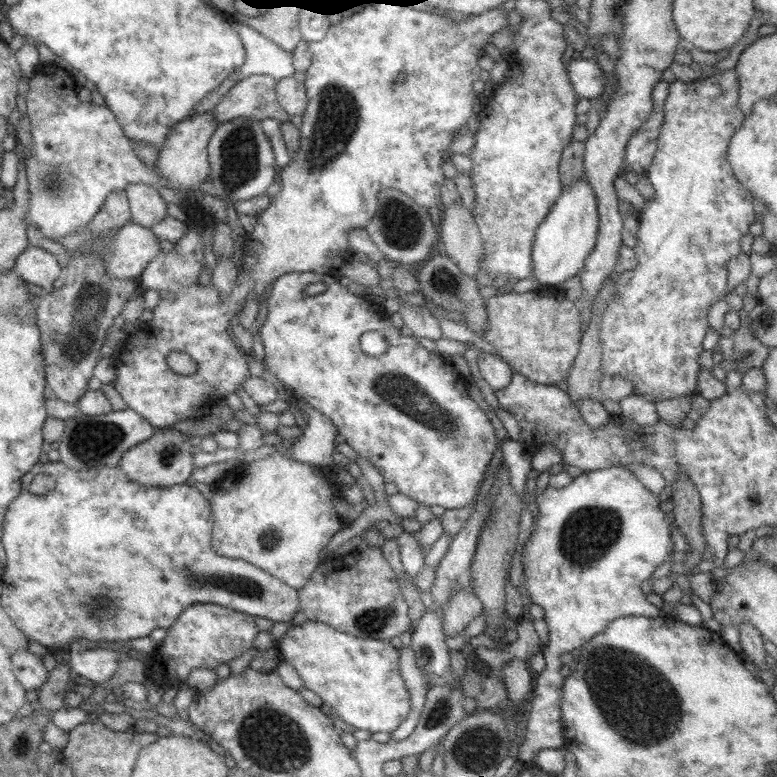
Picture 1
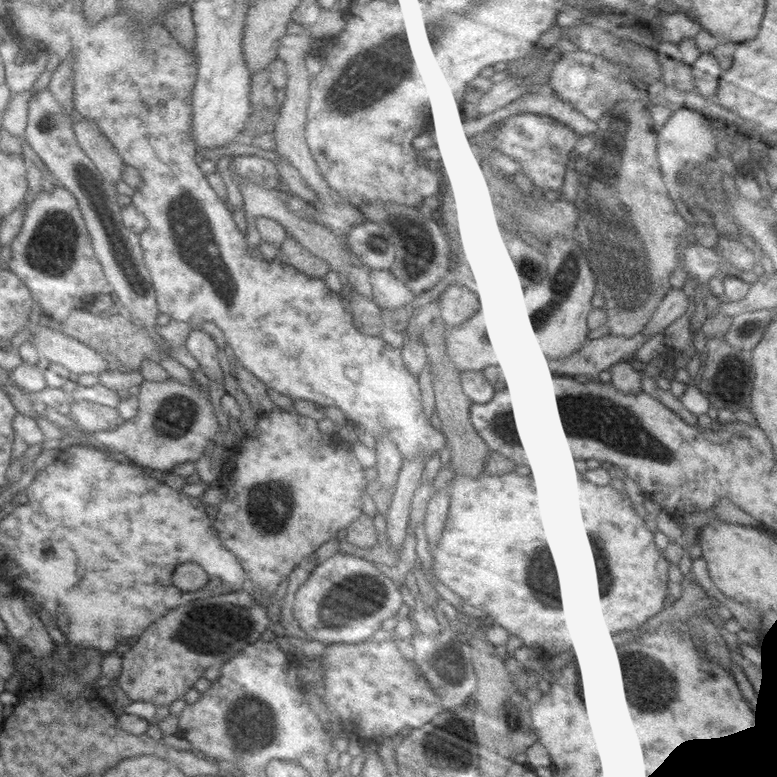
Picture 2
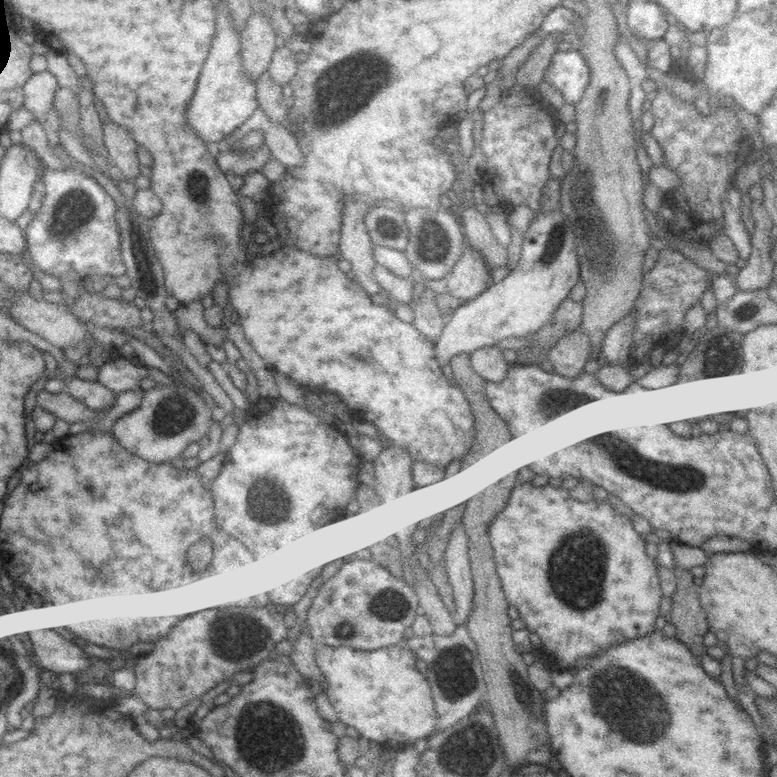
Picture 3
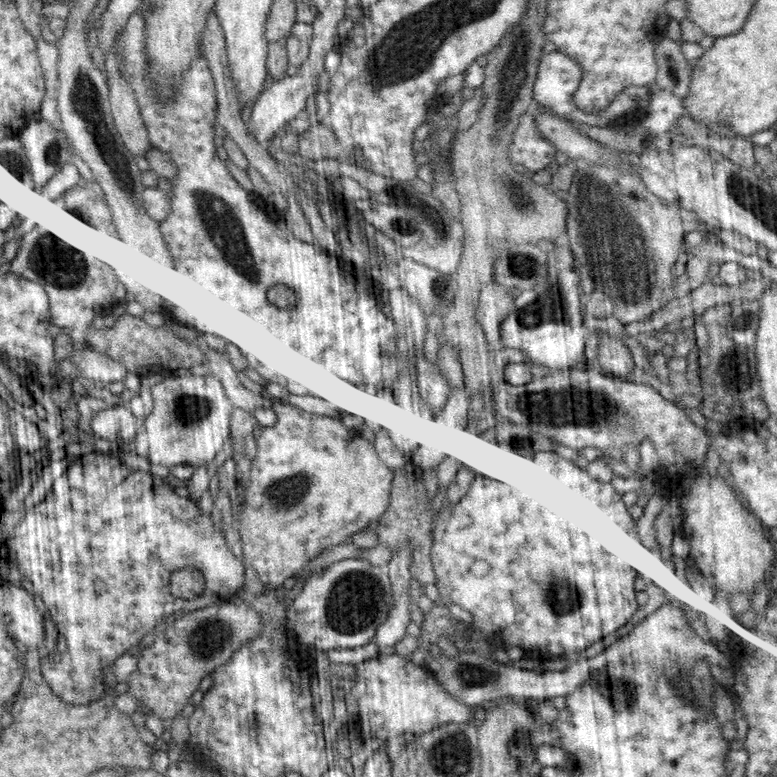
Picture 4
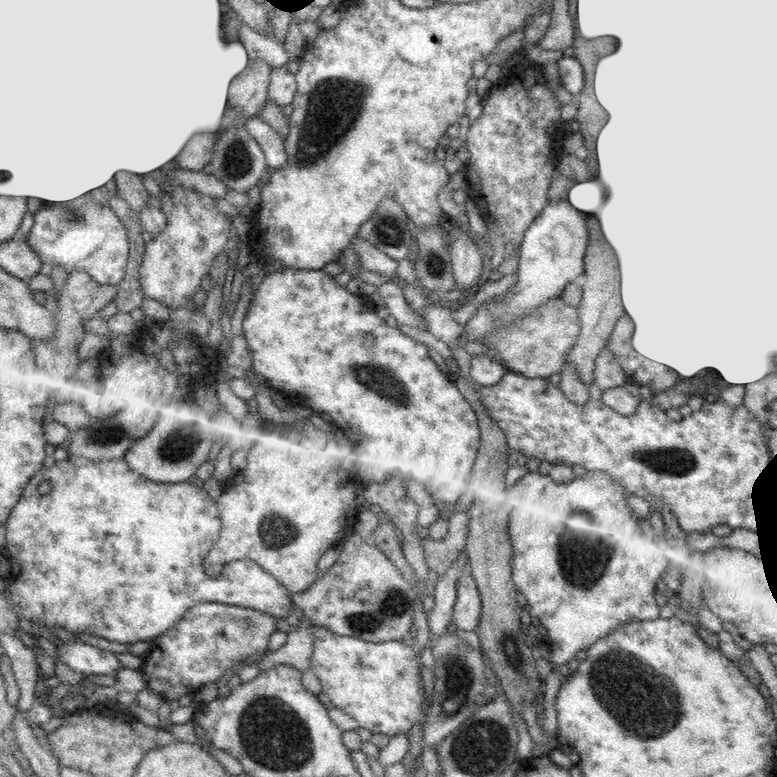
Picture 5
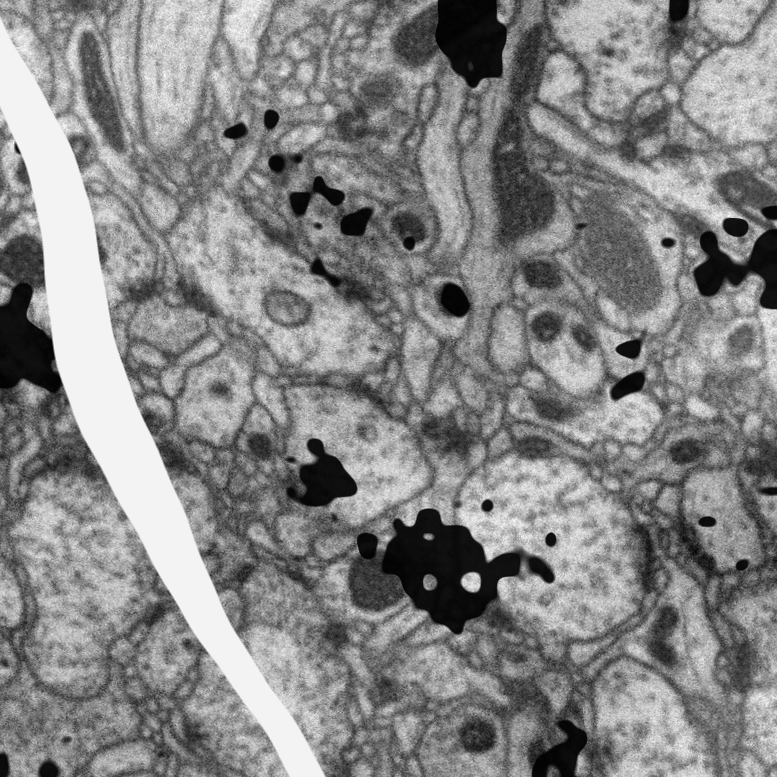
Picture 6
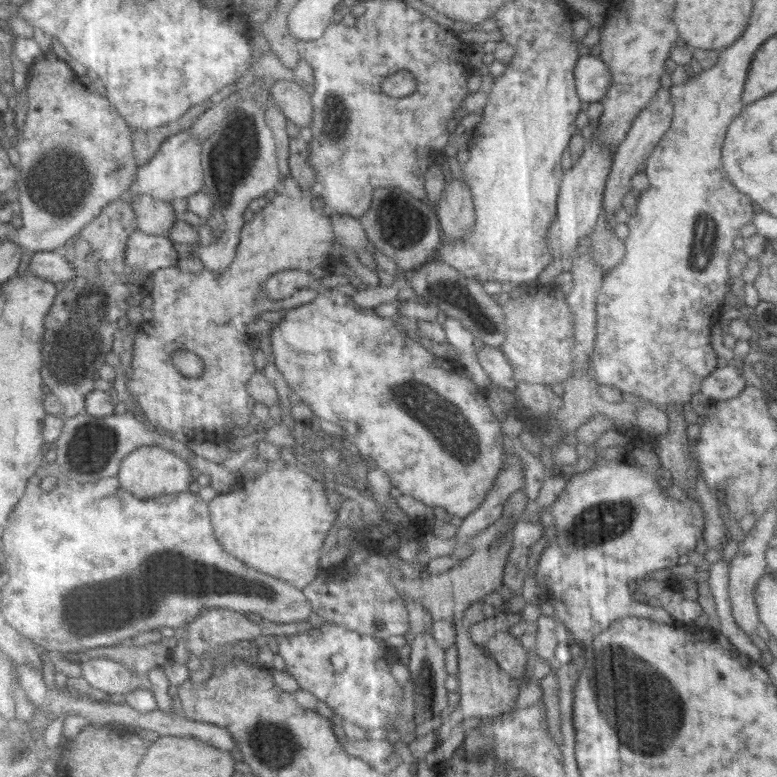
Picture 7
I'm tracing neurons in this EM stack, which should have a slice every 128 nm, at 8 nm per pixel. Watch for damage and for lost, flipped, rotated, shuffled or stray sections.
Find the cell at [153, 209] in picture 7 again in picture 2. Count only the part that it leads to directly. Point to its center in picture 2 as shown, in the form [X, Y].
[90, 140]

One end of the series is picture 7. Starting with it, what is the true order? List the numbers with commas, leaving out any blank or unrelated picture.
7, 1, 5, 3, 2, 4, 6

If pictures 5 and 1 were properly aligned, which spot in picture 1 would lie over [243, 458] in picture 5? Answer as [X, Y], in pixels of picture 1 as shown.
[236, 457]

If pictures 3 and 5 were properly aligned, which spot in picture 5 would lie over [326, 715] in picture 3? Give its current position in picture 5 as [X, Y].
[329, 706]

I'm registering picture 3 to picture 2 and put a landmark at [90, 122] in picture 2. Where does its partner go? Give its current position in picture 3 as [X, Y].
[112, 105]

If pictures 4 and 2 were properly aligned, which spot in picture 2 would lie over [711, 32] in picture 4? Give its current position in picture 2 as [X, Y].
[726, 39]

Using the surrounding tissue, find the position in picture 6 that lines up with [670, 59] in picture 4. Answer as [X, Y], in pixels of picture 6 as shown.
[679, 64]

